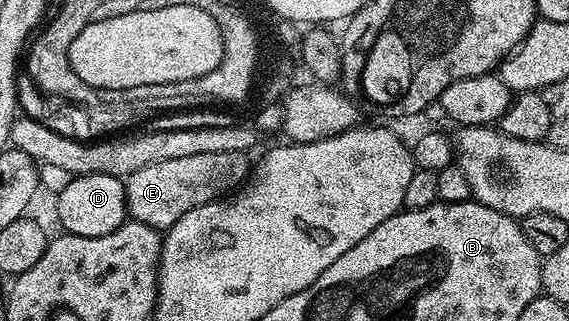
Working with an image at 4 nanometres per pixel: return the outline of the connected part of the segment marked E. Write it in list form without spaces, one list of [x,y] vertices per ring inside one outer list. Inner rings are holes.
[[[224,151],[152,163],[125,180],[129,216],[158,231],[166,231],[187,211],[221,200],[237,190],[251,172],[252,163],[248,159],[248,153]]]

